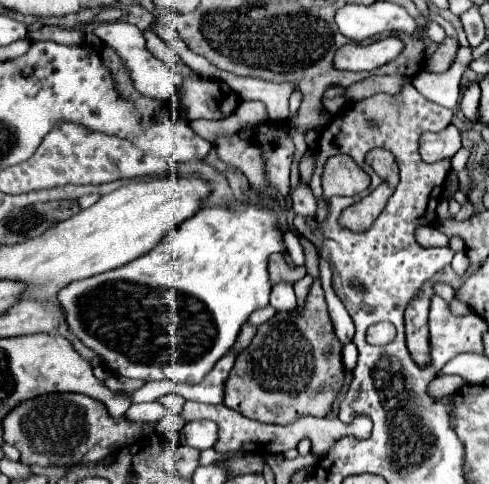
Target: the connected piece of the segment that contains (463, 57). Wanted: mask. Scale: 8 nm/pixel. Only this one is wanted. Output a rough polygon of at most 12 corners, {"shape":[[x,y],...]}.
{"shape":[[460,46],[446,72],[424,70],[412,84],[428,100],[454,108],[472,46]]}

